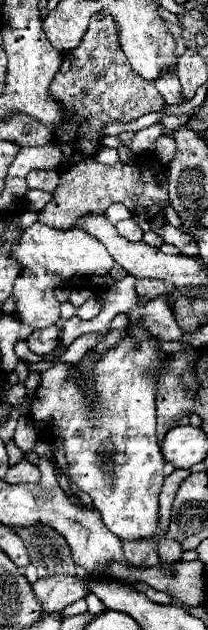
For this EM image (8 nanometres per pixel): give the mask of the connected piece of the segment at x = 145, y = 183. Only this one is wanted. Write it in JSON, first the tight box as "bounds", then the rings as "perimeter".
{"bounds":[38,153,170,229],"perimeter":[[[154,153],[138,155],[132,165],[126,165],[122,161],[118,161],[116,165],[100,165],[94,159],[80,161],[62,175],[58,189],[52,193],[52,201],[38,211],[38,221],[54,229],[68,229],[76,225],[76,219],[82,213],[104,213],[112,203],[122,203],[134,215],[140,215],[144,219],[148,219],[148,213],[150,217],[156,217],[170,203],[166,179],[162,179],[162,183],[156,183],[152,175],[152,169],[162,167],[164,165],[156,161]]]}

